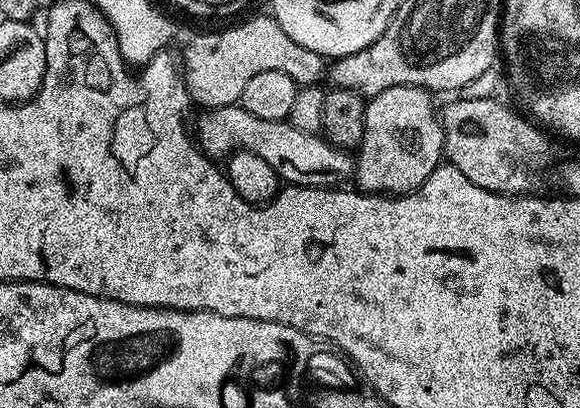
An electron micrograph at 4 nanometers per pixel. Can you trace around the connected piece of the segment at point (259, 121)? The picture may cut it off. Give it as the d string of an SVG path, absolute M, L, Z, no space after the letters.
M239 105L214 107L203 114L196 127L194 123L194 135L200 150L213 161L223 160L235 151L258 153L258 157L262 157L262 161L266 161L266 165L270 165L285 184L293 187L335 188L353 178L356 170L353 152L336 147L323 134L302 133L302 129L294 129L292 123L283 119L266 121L262 117L254 117L254 113Z

